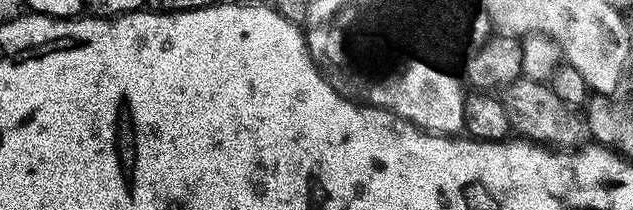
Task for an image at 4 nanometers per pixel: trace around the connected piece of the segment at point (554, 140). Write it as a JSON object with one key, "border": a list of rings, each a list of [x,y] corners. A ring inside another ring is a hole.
{"border":[[[511,82],[502,89],[501,99],[505,110],[511,116],[511,127],[522,139],[532,141],[556,150],[579,150],[588,143],[587,122],[574,107],[554,93],[553,89],[543,82]]]}

